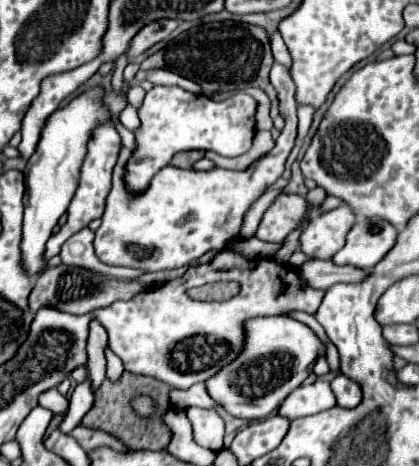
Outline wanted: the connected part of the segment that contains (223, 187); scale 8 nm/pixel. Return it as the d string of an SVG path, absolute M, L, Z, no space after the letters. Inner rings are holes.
M274 63L272 71L270 71L270 81L278 93L278 101L280 101L278 109L280 109L280 115L286 121L286 125L284 125L280 137L276 139L274 149L270 153L266 153L264 157L260 157L258 161L254 161L246 171L228 171L228 169L220 169L220 167L214 167L210 171L188 171L188 169L178 169L178 167L166 165L164 169L160 169L156 173L156 177L152 177L146 191L134 195L134 193L126 191L126 183L124 183L126 163L132 153L128 149L120 151L114 181L112 181L112 195L108 195L108 205L102 215L102 225L94 233L94 253L102 263L122 265L122 267L138 267L138 269L146 269L150 273L162 271L162 269L176 269L176 267L190 265L192 259L204 255L210 249L218 249L218 251L224 249L224 245L228 245L230 241L234 241L238 237L244 213L284 173L284 163L296 141L298 117L296 117L294 81L292 81L288 69L278 63Z

